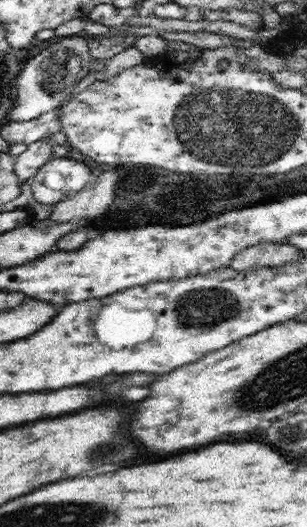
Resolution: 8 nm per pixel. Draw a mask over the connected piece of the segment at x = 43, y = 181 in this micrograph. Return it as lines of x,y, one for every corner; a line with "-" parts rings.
51,157
28,184
39,203
57,205
83,190
92,177
84,161

